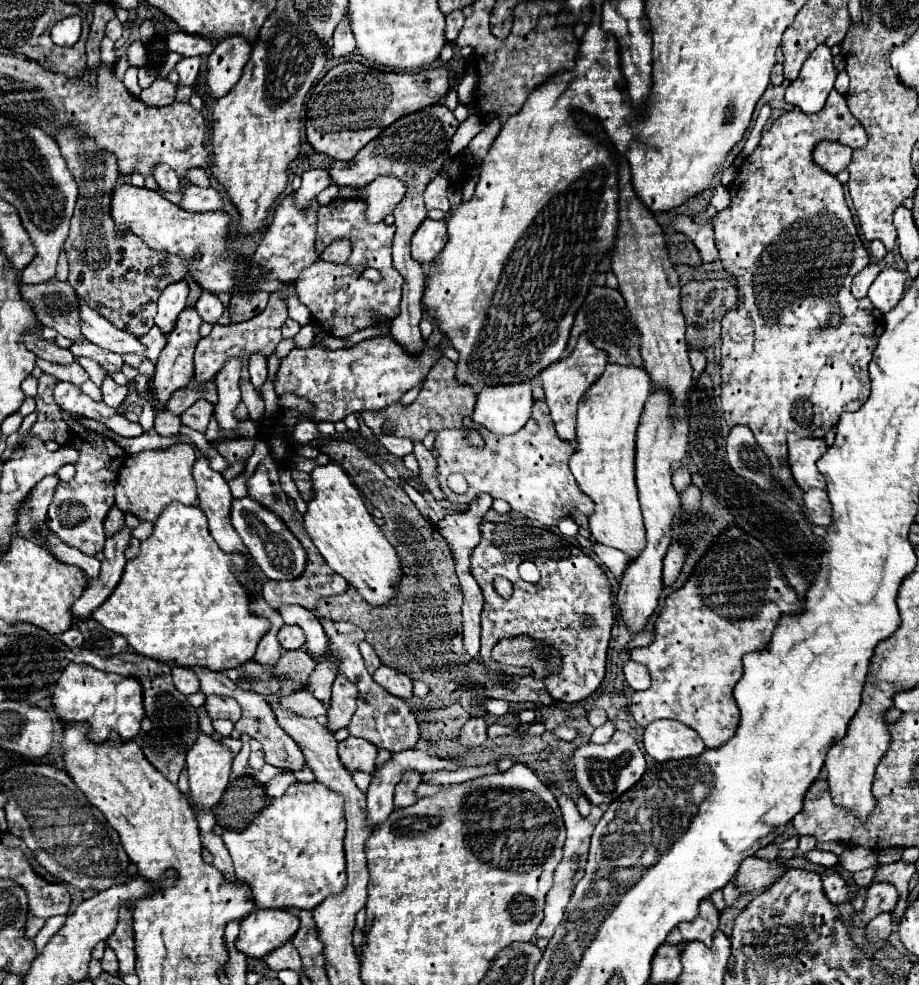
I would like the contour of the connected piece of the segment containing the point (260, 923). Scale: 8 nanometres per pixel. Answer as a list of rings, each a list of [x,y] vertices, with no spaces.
[[[255,908],[247,918],[243,918],[235,946],[251,958],[263,958],[289,942],[297,930],[299,918],[289,910]]]

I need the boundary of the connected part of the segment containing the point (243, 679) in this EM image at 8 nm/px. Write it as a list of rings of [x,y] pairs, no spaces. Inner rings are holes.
[[[247,662],[239,668],[231,668],[225,670],[223,674],[233,680],[239,688],[243,690],[253,690],[259,694],[269,694],[269,668],[265,670],[263,666],[259,666],[257,662]]]

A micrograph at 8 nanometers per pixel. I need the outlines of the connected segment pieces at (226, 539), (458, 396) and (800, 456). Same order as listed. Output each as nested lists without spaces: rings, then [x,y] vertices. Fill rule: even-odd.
[[[201,456],[193,466],[193,480],[197,484],[199,504],[209,520],[209,532],[223,552],[243,554],[249,558],[249,552],[241,536],[231,526],[231,492],[223,476],[209,468],[207,458]]]
[[[439,360],[435,364],[427,378],[425,384],[417,396],[417,400],[411,406],[401,406],[399,402],[389,406],[387,410],[381,410],[387,416],[387,424],[393,428],[393,436],[405,436],[411,440],[423,440],[429,432],[439,432],[445,428],[461,428],[463,418],[471,416],[475,408],[475,394],[469,386],[463,386],[455,380],[455,364],[451,360]]]
[[[795,434],[787,435],[788,462],[795,484],[807,492],[809,488],[825,490],[825,480],[817,470],[817,460],[827,450],[821,438],[797,438]]]

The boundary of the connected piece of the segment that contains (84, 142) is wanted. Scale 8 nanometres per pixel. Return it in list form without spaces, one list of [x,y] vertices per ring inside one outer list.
[[[63,128],[63,132],[55,138],[79,184],[79,200],[71,220],[69,238],[65,240],[69,284],[75,288],[79,298],[111,320],[111,324],[135,336],[143,336],[153,326],[159,294],[169,284],[183,280],[189,274],[191,264],[179,256],[149,248],[135,234],[119,236],[115,232],[115,222],[111,220],[111,192],[119,178],[115,156],[97,148],[95,140],[91,140],[91,136],[83,136],[77,128]]]

